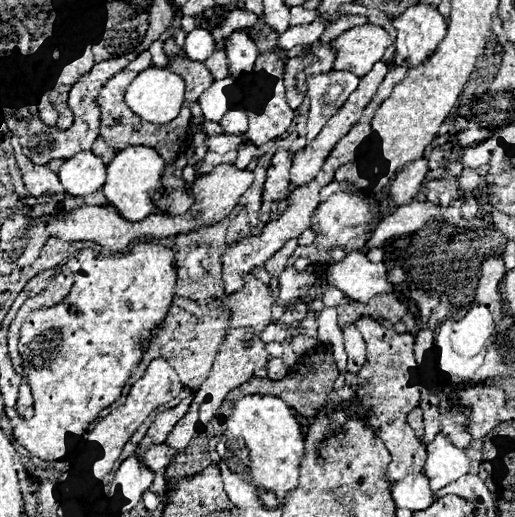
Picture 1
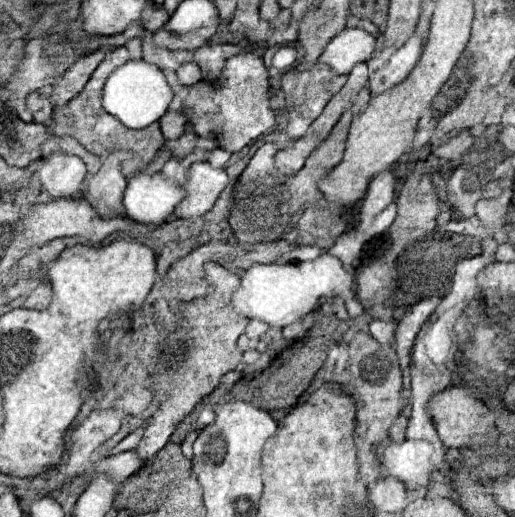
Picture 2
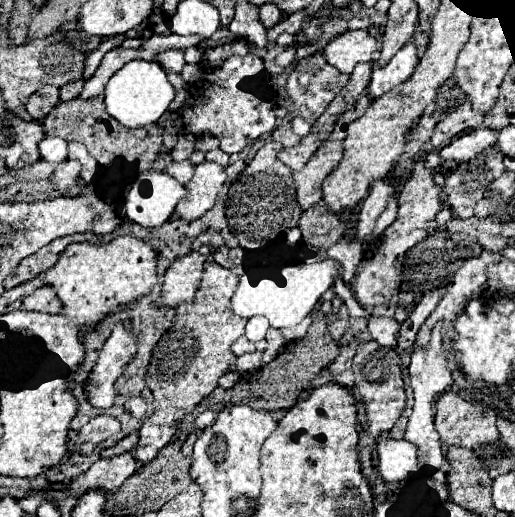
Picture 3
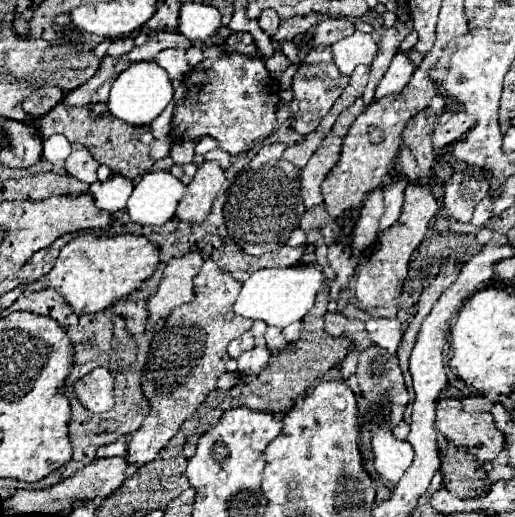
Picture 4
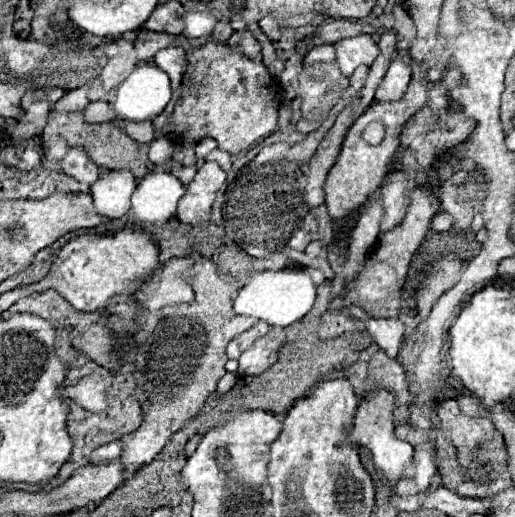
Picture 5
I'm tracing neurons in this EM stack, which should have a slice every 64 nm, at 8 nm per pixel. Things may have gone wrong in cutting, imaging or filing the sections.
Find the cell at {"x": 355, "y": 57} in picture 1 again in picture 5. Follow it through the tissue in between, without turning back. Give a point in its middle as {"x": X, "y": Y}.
{"x": 361, "y": 50}

